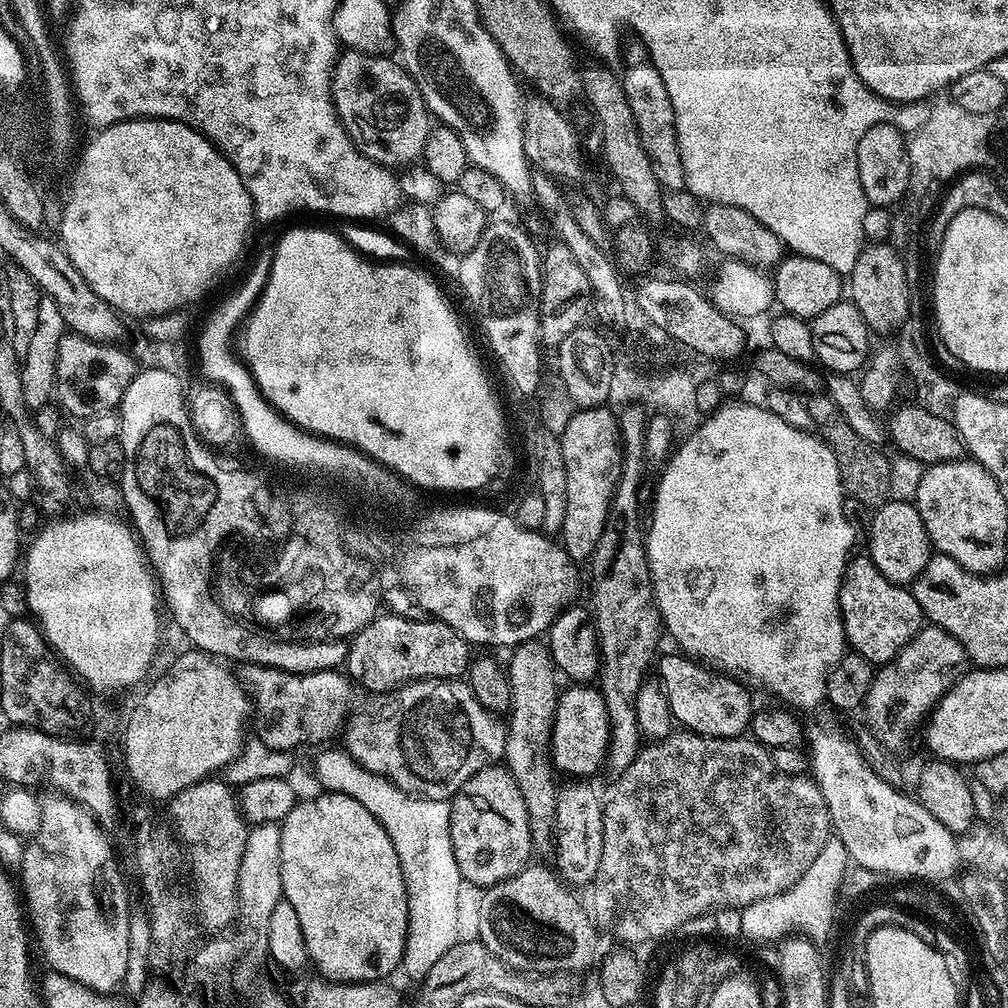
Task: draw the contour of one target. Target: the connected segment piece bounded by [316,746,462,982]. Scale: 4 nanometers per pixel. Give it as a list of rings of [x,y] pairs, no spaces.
[[[325,747],[316,756],[316,780],[321,789],[341,792],[366,806],[370,814],[390,834],[394,854],[402,866],[402,878],[408,895],[408,933],[404,943],[402,972],[413,982],[430,974],[434,962],[458,943],[460,932],[460,871],[454,858],[450,838],[451,803],[446,800],[425,800],[412,796],[384,776],[366,770],[343,747]]]

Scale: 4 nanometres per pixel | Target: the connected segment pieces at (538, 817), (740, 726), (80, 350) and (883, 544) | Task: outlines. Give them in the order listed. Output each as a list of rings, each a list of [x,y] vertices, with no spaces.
[[[543,639],[527,640],[511,649],[512,657],[506,660],[510,682],[512,706],[506,716],[503,767],[518,782],[522,802],[526,802],[526,818],[530,826],[533,849],[551,849],[554,844],[555,807],[558,781],[552,763],[552,727],[556,717],[558,669]]]
[[[661,655],[658,660],[658,683],[670,702],[673,721],[700,736],[736,738],[747,733],[752,723],[754,705],[751,694],[736,681],[737,677],[713,670],[687,655],[675,655]]]
[[[65,334],[58,346],[54,396],[67,415],[69,412],[72,416],[87,418],[119,409],[126,386],[130,386],[138,371],[135,358],[120,348],[116,344],[99,344],[75,334]]]
[[[889,499],[887,504],[871,513],[866,537],[866,555],[878,566],[878,570],[890,582],[901,586],[911,585],[926,566],[929,556],[933,555],[933,544],[928,539],[926,526],[919,516],[915,503]]]

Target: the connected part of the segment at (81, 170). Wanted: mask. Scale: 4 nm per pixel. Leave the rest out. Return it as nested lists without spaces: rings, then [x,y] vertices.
[[[141,118],[124,120],[120,124],[110,124],[99,129],[97,136],[84,148],[80,161],[76,164],[76,173],[72,176],[72,189],[67,190],[63,201],[64,212],[58,227],[59,243],[70,262],[77,267],[82,277],[100,295],[110,307],[125,317],[142,316],[149,318],[166,315],[168,312],[187,309],[195,300],[200,300],[220,280],[220,275],[244,252],[244,243],[248,240],[248,231],[254,225],[252,199],[234,166],[215,146],[202,135],[195,132],[189,124],[180,124],[176,120],[158,120]]]

